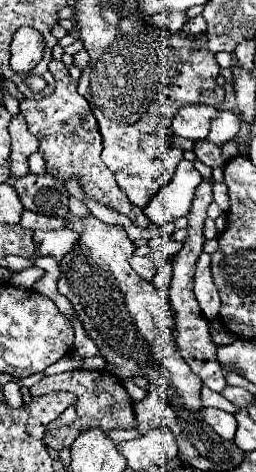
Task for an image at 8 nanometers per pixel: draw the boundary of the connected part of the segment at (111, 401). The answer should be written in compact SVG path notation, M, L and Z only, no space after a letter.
M75 369L75 371L65 371L44 377L35 385L36 391L69 391L73 395L77 395L77 419L75 423L55 429L55 433L47 433L45 435L45 445L49 449L61 451L65 447L71 447L71 443L81 435L81 429L101 429L101 431L111 431L111 429L133 429L135 427L135 413L133 413L133 401L127 395L123 381L119 377L115 377L109 371L83 371L83 369Z

